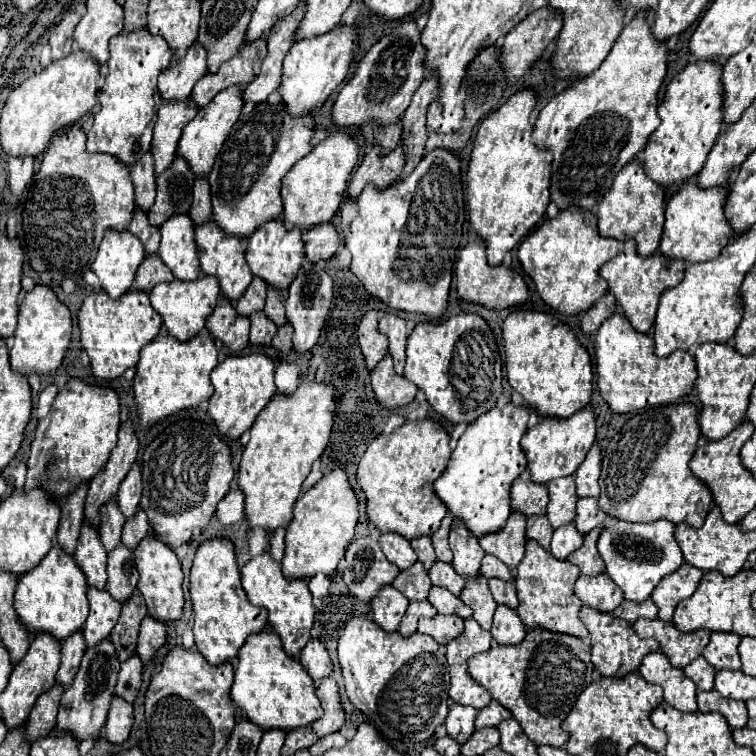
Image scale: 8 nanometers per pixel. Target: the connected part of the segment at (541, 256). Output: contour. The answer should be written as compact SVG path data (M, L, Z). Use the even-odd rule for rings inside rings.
M568 208L554 220L546 220L522 240L518 248L518 260L522 270L534 280L540 298L560 314L574 316L592 308L592 304L596 304L596 300L606 294L608 284L602 280L598 270L618 252L618 240L602 238L598 234L594 214L580 208Z

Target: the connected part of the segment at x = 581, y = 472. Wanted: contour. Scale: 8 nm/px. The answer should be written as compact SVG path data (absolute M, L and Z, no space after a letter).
M594 444L590 452L586 454L586 460L580 464L580 468L574 474L576 478L576 494L578 498L598 496L598 478L600 478L600 446Z

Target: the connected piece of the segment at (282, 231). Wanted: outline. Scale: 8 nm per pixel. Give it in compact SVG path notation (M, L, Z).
M280 220L266 222L262 228L258 228L246 242L246 262L254 276L262 278L266 284L286 290L292 280L296 278L296 272L304 260L304 244L302 244L302 232L292 230L288 232Z

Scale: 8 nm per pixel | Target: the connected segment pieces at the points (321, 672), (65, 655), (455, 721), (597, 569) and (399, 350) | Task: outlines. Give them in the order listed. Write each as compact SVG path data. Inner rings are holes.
M310 640L306 648L300 652L300 664L306 668L308 676L318 682L332 672L332 662L328 658L328 652L324 648L324 642L320 640Z
M76 632L62 644L62 660L60 660L60 670L56 674L56 684L72 684L72 676L78 672L82 656L84 656L84 636L82 632Z
M452 704L450 714L446 718L448 736L452 736L456 742L464 744L474 734L476 714L478 714L476 708L468 708L468 706L462 706L462 704Z
M594 528L592 532L588 532L584 536L584 544L568 556L568 560L572 564L576 564L580 568L580 574L584 574L584 576L598 576L604 572L604 562L596 550L596 540L598 540L600 532L602 532L602 528Z
M384 314L380 318L380 324L378 324L378 330L382 334L388 336L388 352L394 360L394 372L398 376L404 374L404 364L406 364L406 322L394 314Z

